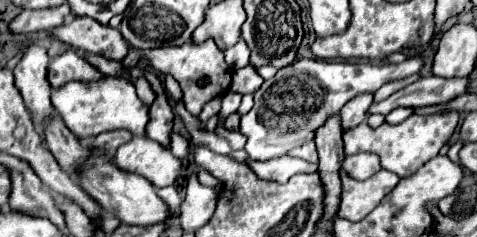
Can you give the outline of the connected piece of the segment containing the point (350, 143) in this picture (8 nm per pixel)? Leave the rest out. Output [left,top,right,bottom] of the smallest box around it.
[344,114,458,178]

